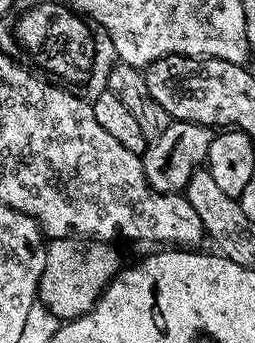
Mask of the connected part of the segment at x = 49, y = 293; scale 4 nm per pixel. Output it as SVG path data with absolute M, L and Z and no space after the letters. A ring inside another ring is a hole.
M83 237L53 239L45 246L46 265L40 278L39 302L50 309L57 319L78 319L96 306L104 291L120 274L120 255L108 241L89 241Z

